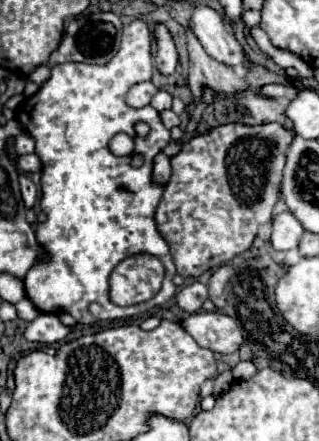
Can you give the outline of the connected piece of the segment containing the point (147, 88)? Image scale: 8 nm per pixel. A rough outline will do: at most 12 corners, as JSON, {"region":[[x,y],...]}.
{"region":[[151,82],[129,88],[127,104],[143,108],[151,102],[157,88]]}

